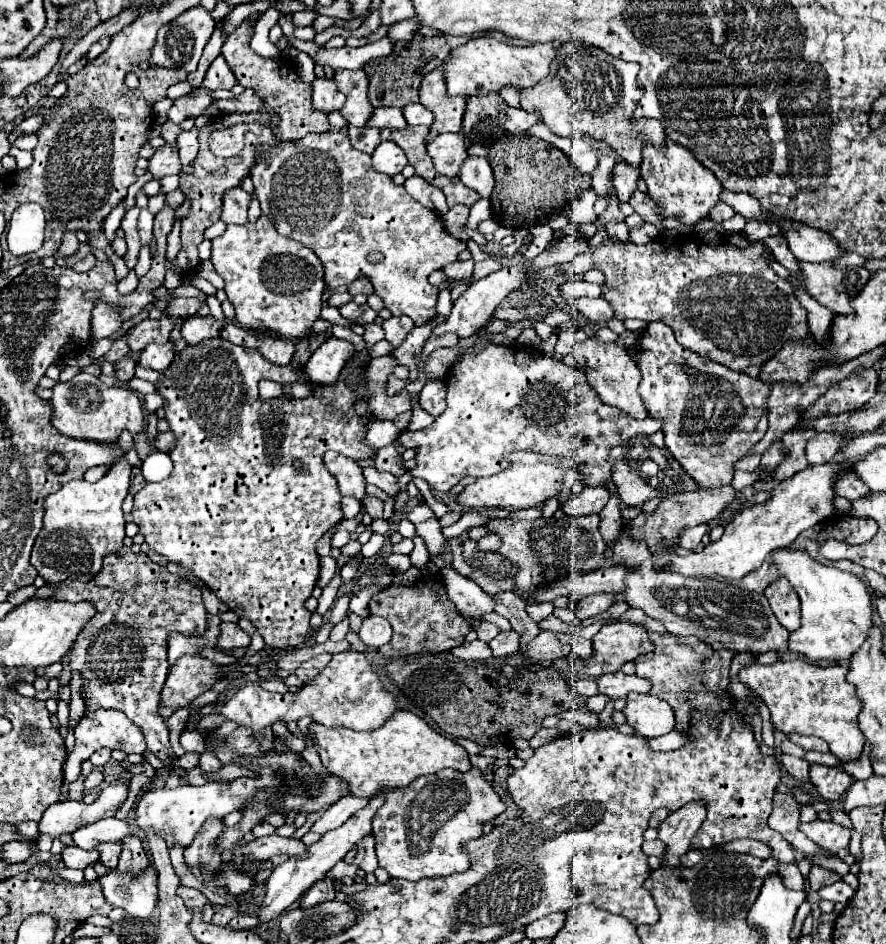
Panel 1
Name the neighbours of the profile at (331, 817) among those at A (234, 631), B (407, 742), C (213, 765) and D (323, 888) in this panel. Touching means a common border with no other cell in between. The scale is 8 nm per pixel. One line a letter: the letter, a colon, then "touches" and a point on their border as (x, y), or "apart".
A: apart
B: touches (357, 796)
C: apart
D: apart

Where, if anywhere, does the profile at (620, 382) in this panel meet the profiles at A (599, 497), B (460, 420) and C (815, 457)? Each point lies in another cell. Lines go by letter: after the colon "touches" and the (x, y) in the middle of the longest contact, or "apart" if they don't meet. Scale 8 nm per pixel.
A: apart
B: touches (601, 399)
C: apart

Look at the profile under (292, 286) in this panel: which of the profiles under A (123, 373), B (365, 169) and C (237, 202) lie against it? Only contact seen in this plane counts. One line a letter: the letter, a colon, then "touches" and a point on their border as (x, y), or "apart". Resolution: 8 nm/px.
A: apart
B: touches (301, 244)
C: touches (237, 224)

